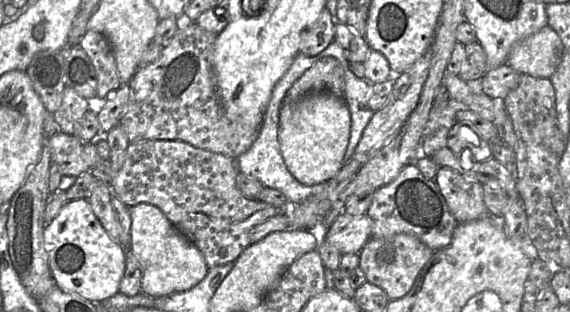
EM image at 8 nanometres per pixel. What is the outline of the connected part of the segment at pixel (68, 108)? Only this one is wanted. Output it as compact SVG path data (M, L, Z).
M65 87L61 105L52 114L56 130L68 135L74 135L75 124L84 116L88 109L88 100L79 96L73 89Z

